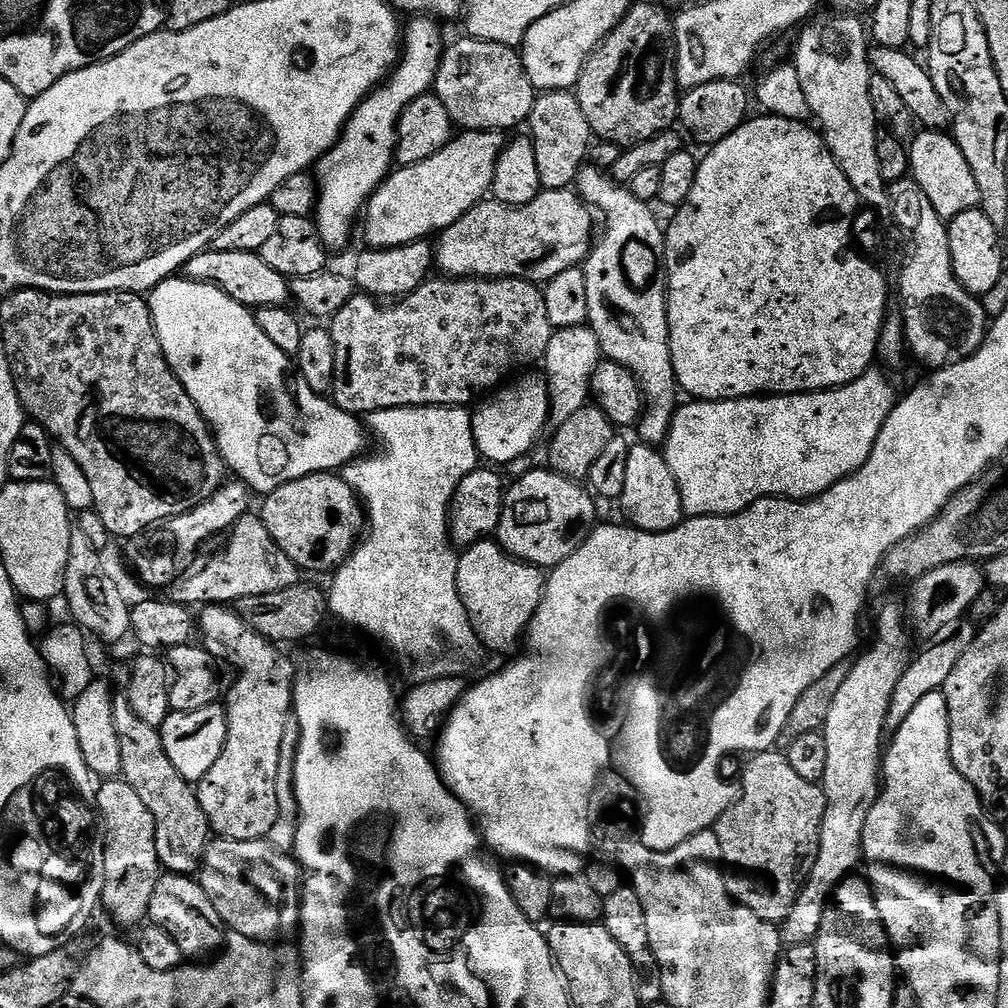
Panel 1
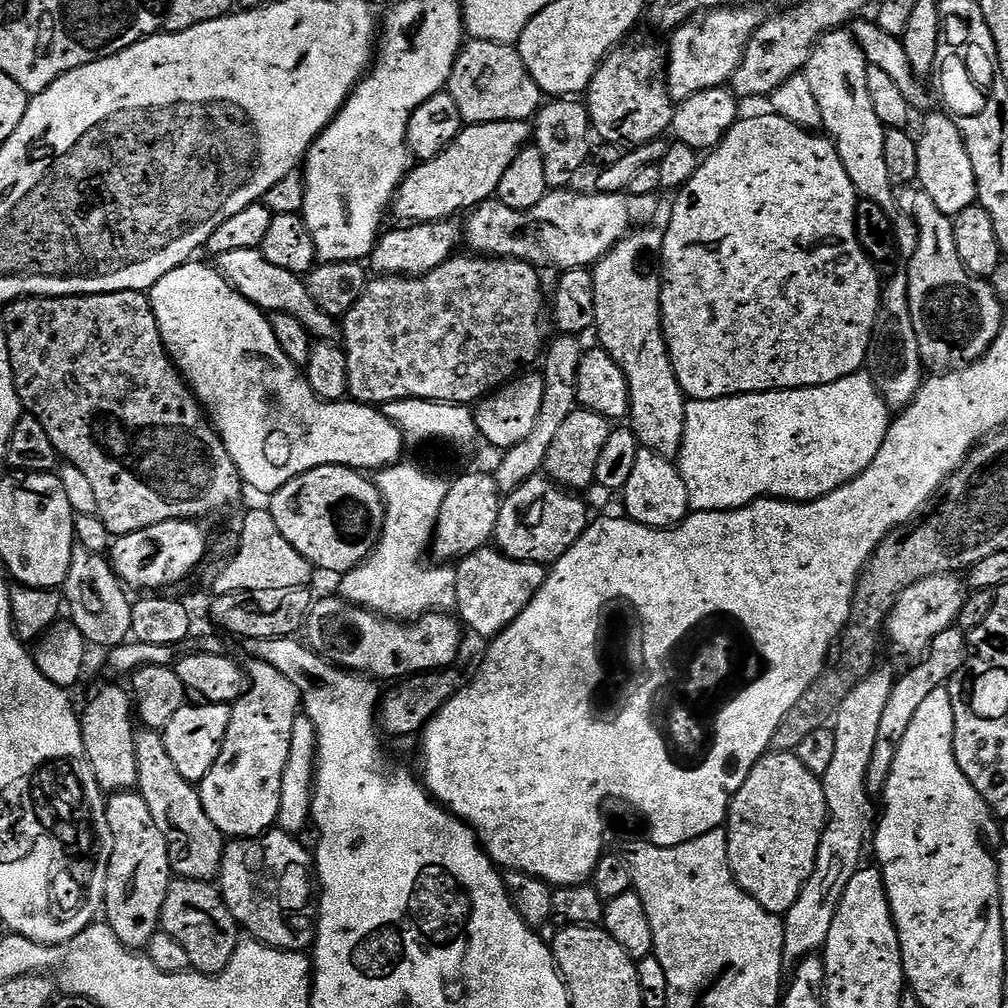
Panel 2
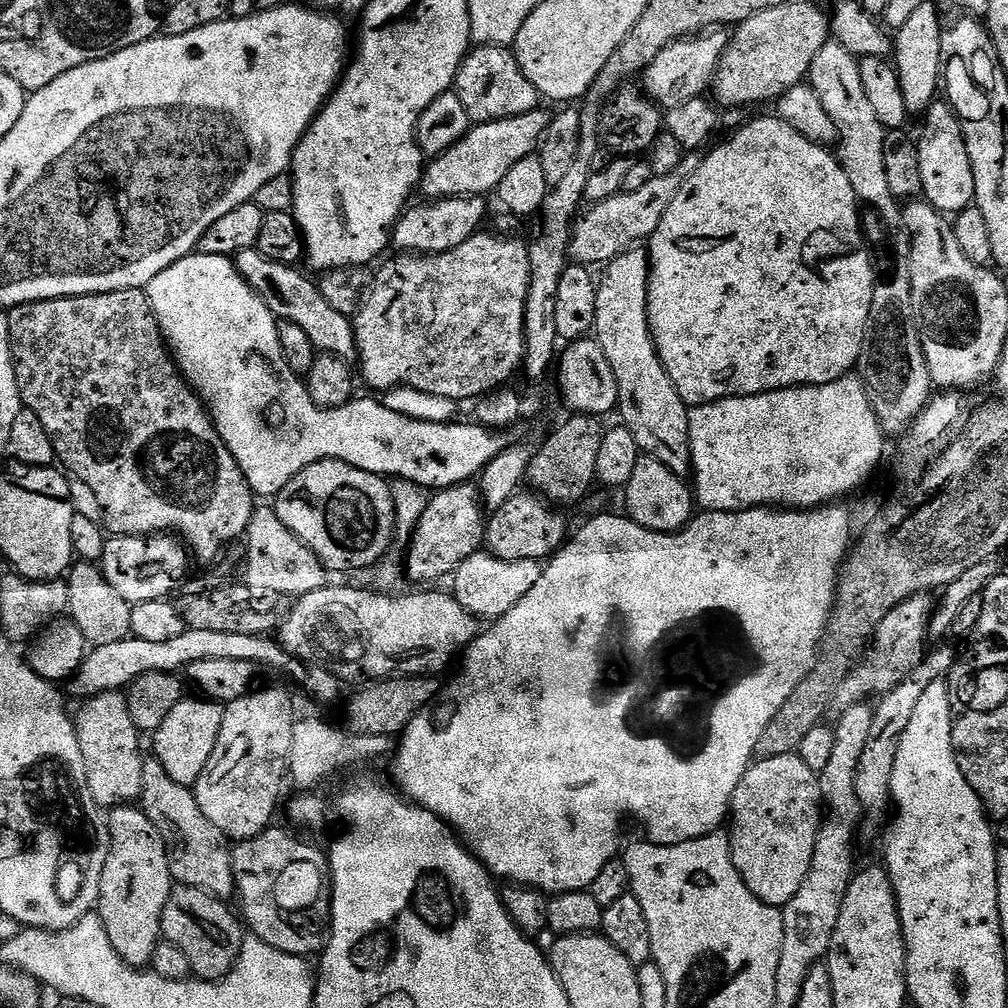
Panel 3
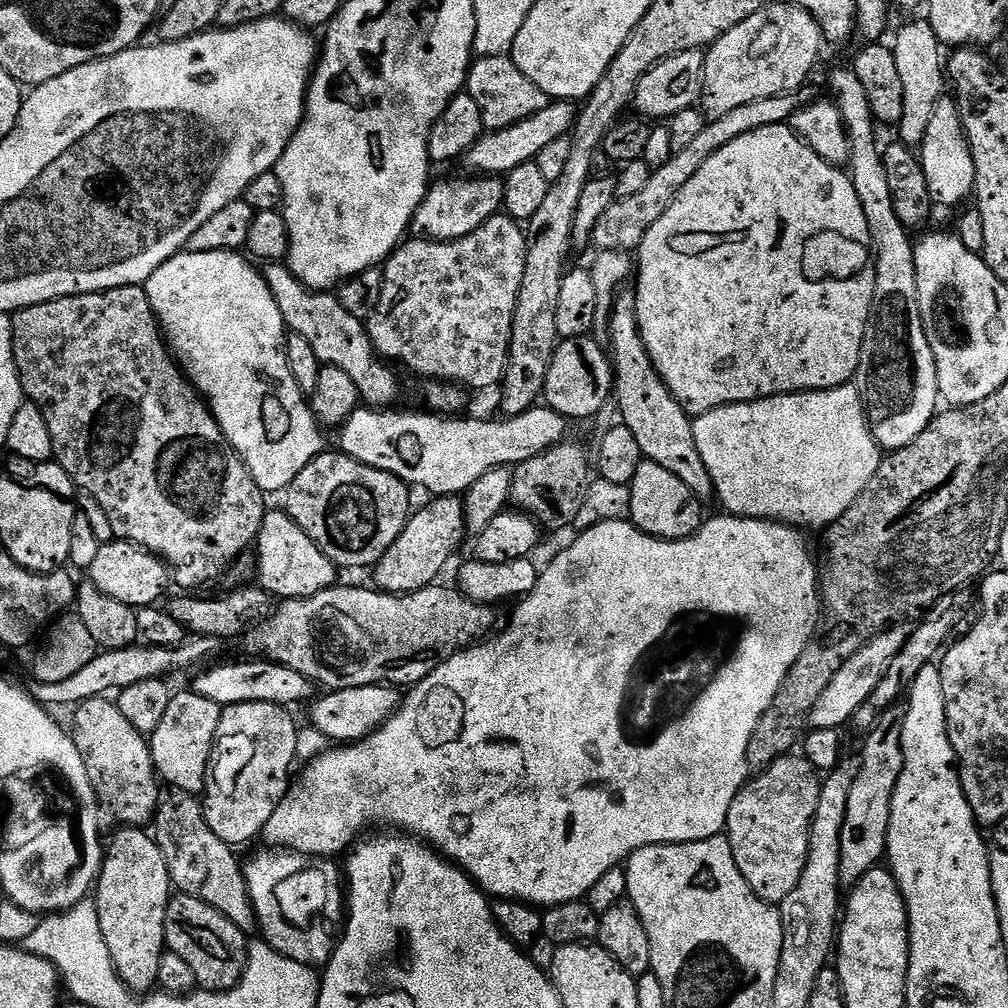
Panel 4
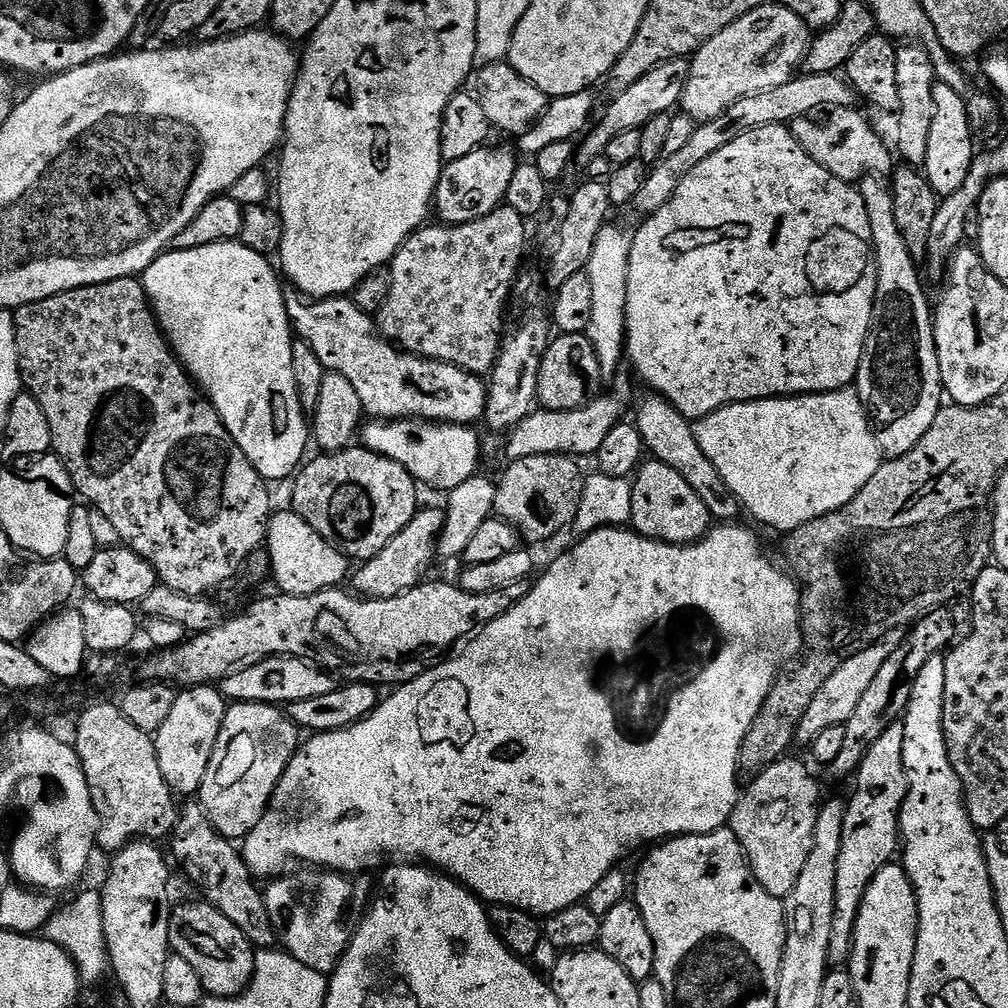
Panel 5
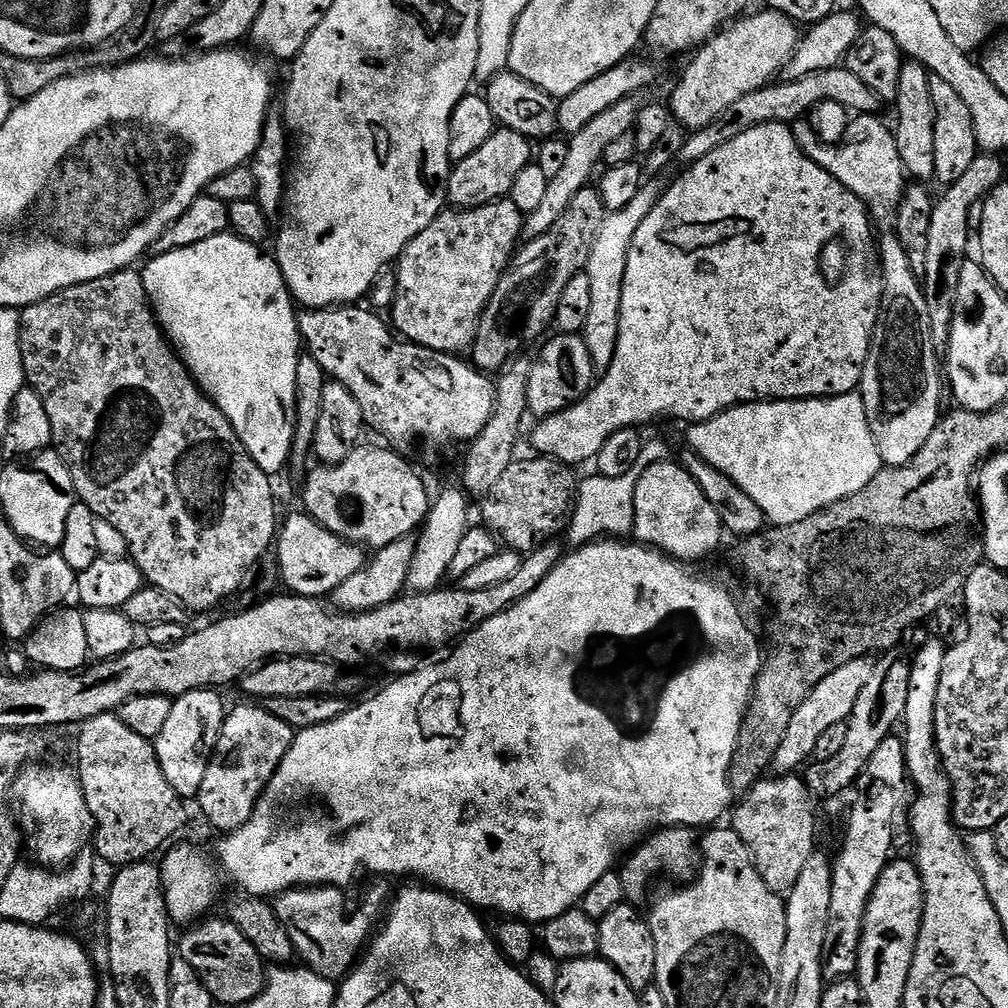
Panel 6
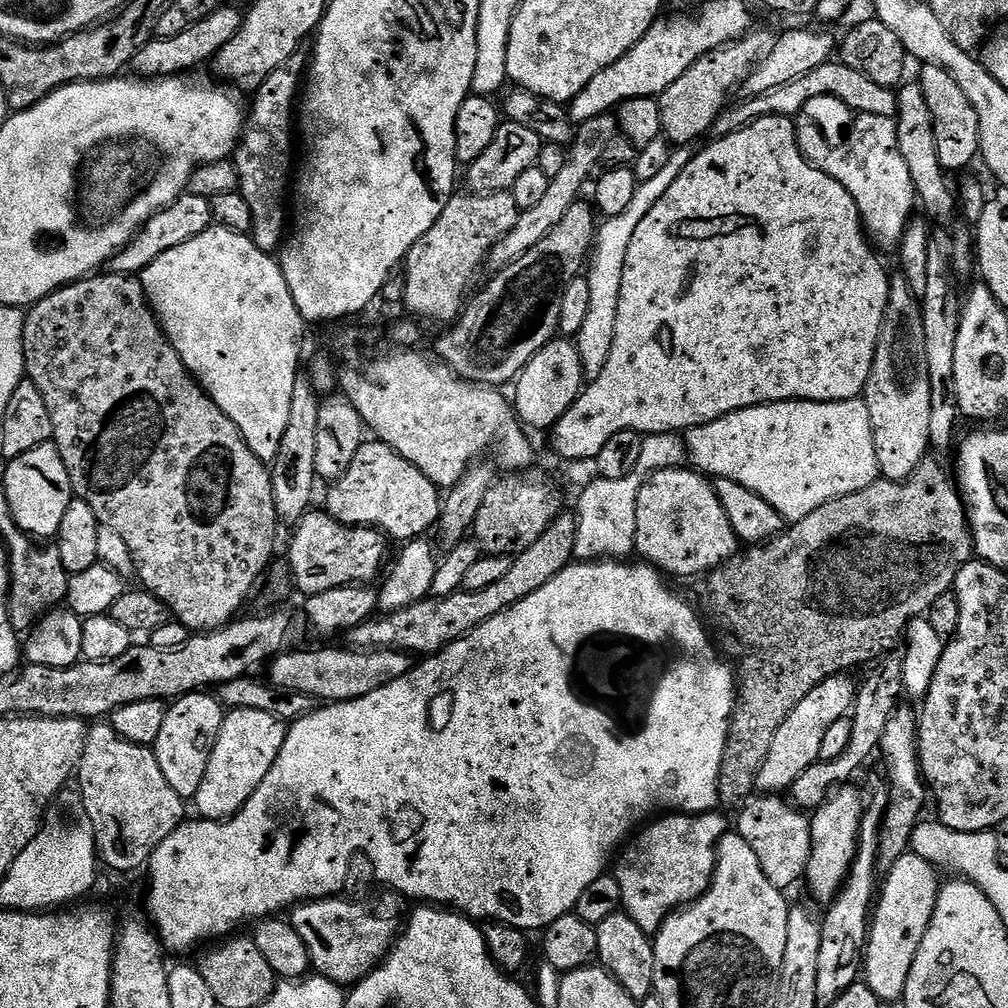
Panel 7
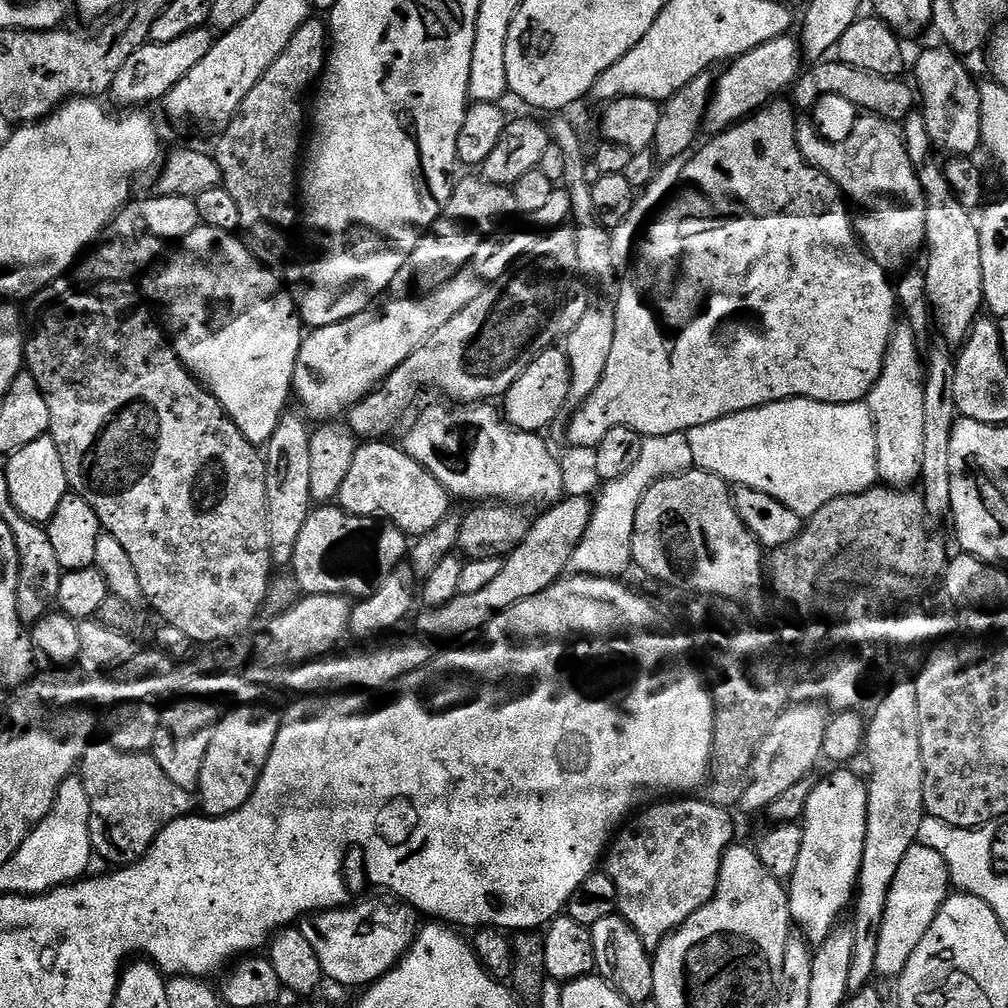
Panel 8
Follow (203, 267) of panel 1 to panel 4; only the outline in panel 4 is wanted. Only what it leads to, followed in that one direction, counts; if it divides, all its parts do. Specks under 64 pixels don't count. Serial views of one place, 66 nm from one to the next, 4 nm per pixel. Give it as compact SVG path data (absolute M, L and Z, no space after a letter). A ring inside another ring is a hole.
M280 262L269 263L263 274L264 281L270 286L270 294L274 294L274 302L278 302L278 310L282 310L287 331L302 334L302 338L314 346L314 354L318 354L321 365L338 366L338 370L343 370L354 381L354 386L358 386L360 399L365 405L395 405L392 403L400 392L399 378L388 369L391 367L387 363L378 359L365 321L354 318L354 314L346 311L339 295L306 287Z

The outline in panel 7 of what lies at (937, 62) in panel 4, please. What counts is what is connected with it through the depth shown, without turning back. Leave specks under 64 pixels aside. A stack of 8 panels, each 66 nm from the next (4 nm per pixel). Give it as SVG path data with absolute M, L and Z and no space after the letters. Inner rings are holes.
M905 83L896 92L896 137L898 150L910 169L910 182L914 182L919 203L936 220L948 220L958 212L958 196L948 185L949 173L945 172L942 162L938 162L938 141L934 138L934 118L930 114L930 105L926 103L926 94L919 83Z

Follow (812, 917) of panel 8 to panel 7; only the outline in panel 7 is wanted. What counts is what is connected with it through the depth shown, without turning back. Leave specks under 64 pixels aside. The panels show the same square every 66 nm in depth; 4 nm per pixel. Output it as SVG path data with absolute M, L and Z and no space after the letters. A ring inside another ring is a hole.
M841 786L811 813L812 849L808 859L806 885L808 884L809 890L812 891L813 898L821 900L821 905L831 904L832 899L835 898L840 887L844 885L844 880L848 877L852 859L856 856L858 830L864 810L862 796L859 796L852 786Z

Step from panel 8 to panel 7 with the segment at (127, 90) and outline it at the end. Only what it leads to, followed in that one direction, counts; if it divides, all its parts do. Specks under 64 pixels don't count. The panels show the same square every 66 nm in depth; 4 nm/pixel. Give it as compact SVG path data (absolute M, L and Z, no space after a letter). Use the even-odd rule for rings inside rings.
M221 6L210 14L210 18L205 18L203 22L198 22L198 26L190 26L190 30L182 30L182 34L174 34L174 38L165 40L153 38L149 44L142 46L138 54L133 58L130 65L133 73L144 78L163 78L166 76L178 76L188 74L191 68L196 68L199 64L215 61L217 54L238 34L238 30L244 21L244 12L241 9Z

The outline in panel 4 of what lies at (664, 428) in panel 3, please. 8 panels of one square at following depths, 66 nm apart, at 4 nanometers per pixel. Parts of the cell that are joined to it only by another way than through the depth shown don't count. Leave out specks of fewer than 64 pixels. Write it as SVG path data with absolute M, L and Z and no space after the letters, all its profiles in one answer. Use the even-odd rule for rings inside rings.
M632 290L626 291L621 291L616 296L606 329L614 377L614 404L616 400L617 406L620 407L619 419L628 427L630 434L634 434L634 439L638 441L646 460L658 462L658 466L670 470L674 478L690 486L690 490L700 501L711 501L714 496L712 479L710 472L706 470L706 462L702 462L698 454L692 420L654 370L654 364L638 330L636 293Z

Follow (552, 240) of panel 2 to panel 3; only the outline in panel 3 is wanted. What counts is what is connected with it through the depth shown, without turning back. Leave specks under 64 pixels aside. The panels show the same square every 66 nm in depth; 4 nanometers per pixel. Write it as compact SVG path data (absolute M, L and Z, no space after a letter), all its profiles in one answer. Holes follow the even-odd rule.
M685 155L678 170L665 176L652 175L650 182L646 182L646 186L642 186L639 190L623 191L617 196L611 196L602 202L591 205L587 209L589 212L585 211L575 221L572 230L571 259L575 263L585 266L597 266L596 264L607 266L623 252L629 252L631 248L651 241L654 230L658 230L658 222L662 222L662 214L666 214L666 210L670 210L670 202L674 202L678 190L682 190L684 179L690 174L694 174L694 170L698 170L700 161L699 155Z

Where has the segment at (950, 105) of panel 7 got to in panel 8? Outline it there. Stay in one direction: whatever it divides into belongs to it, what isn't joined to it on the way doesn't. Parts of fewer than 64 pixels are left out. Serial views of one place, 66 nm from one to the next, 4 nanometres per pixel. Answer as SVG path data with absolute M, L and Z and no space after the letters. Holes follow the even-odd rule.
M939 47L922 53L916 60L914 84L926 118L926 130L930 130L930 138L937 149L945 148L945 153L953 156L972 156L975 148L979 149L982 144L980 89L977 81L972 81L972 76L964 65L967 63L947 47Z

